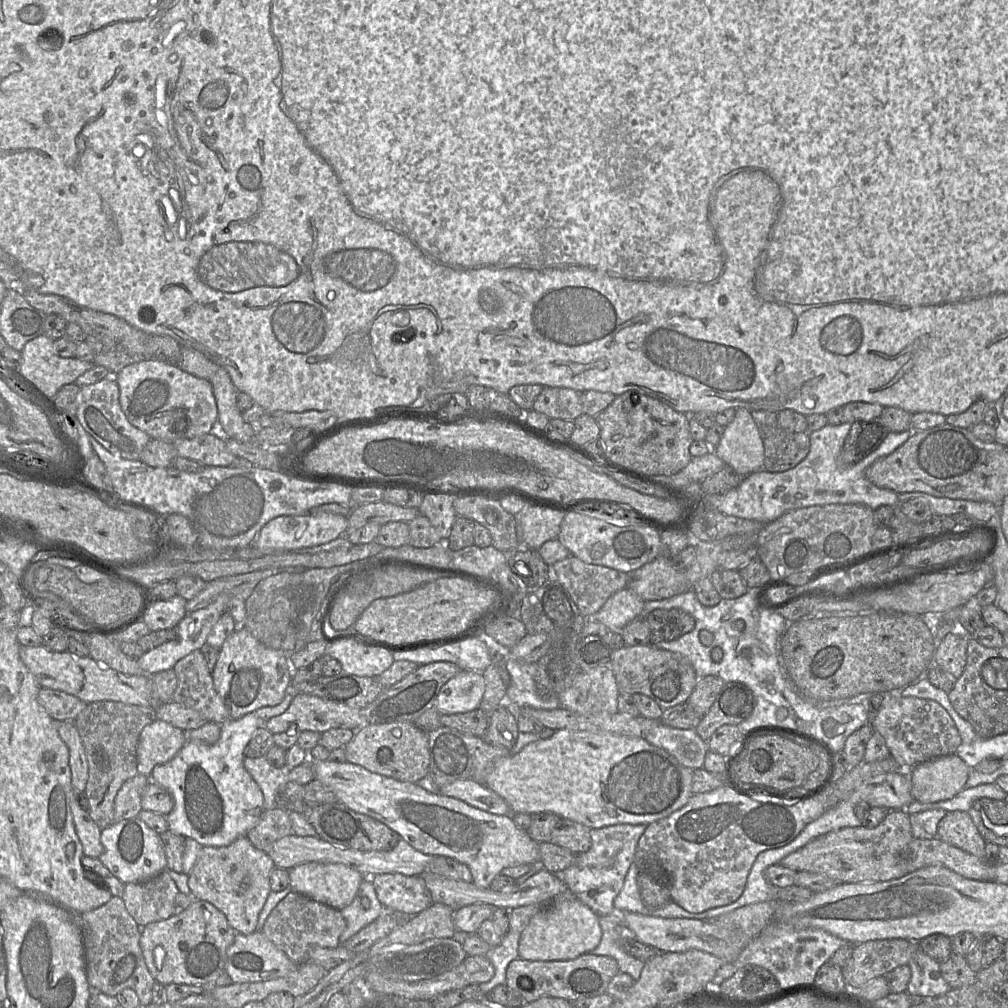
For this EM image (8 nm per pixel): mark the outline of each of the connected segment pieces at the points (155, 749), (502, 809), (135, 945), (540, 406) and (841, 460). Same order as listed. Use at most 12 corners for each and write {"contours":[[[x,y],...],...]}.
{"contours":[[[160,719],[145,726],[137,749],[138,773],[171,761],[185,731]],[[457,780],[438,788],[483,811],[512,815],[507,802],[485,785]],[[123,900],[77,915],[87,981],[152,1002],[141,929]],[[544,387],[532,409],[550,419],[583,414],[581,394]],[[879,417],[853,421],[837,457],[862,461],[889,432]]]}

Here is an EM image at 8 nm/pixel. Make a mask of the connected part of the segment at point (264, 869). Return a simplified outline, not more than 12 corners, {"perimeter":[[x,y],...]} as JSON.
{"perimeter":[[246,836],[203,847],[193,899],[256,931],[275,868]]}

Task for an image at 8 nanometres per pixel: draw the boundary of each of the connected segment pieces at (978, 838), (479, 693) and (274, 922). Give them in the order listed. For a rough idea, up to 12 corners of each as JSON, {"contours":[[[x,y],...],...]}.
{"contours":[[[949,811],[937,836],[980,859],[985,839],[967,811]],[[461,670],[441,687],[440,715],[478,709],[485,680]],[[290,892],[261,932],[293,962],[335,948],[340,910]]]}

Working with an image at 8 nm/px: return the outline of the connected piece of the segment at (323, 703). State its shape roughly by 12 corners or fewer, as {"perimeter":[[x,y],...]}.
{"perimeter":[[294,693],[288,709],[265,722],[272,734],[290,728],[356,731],[363,709]]}

